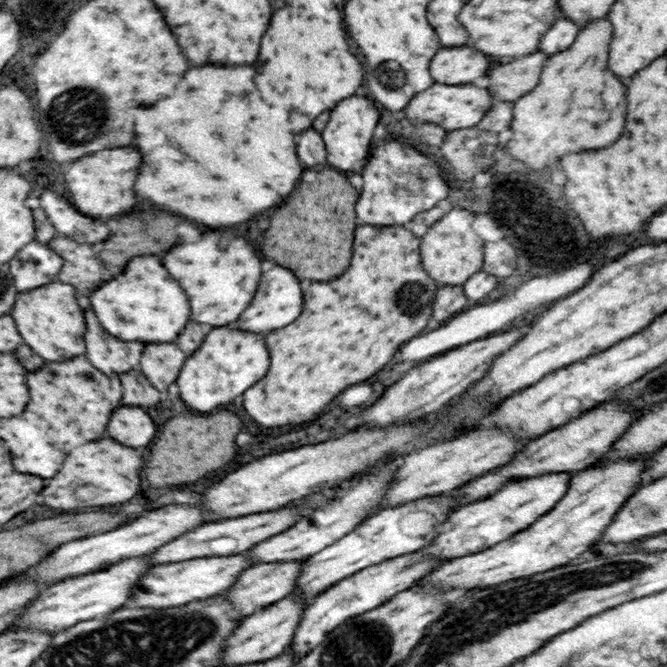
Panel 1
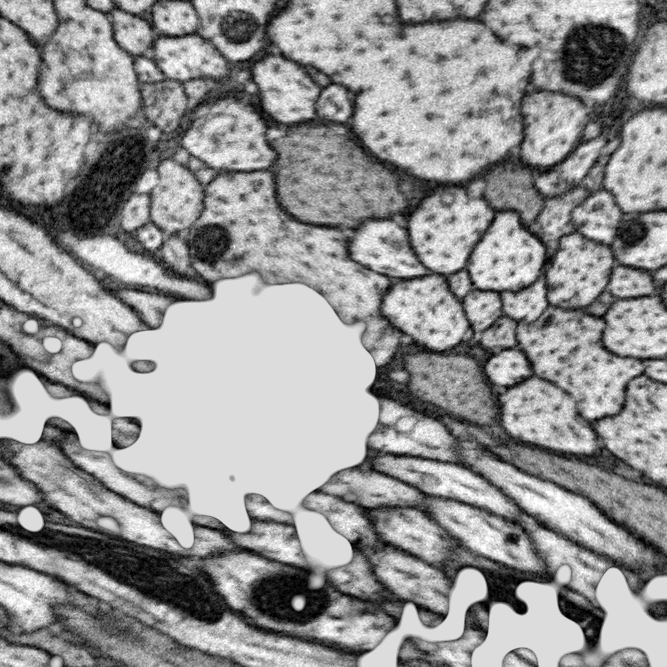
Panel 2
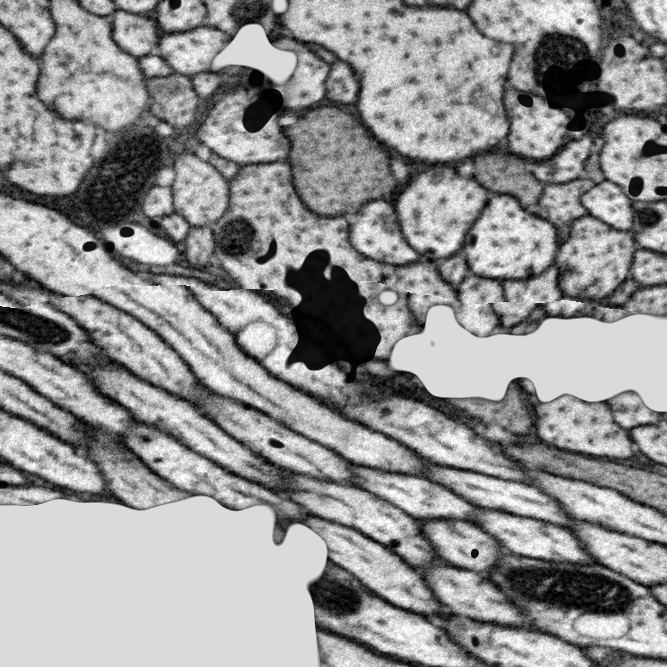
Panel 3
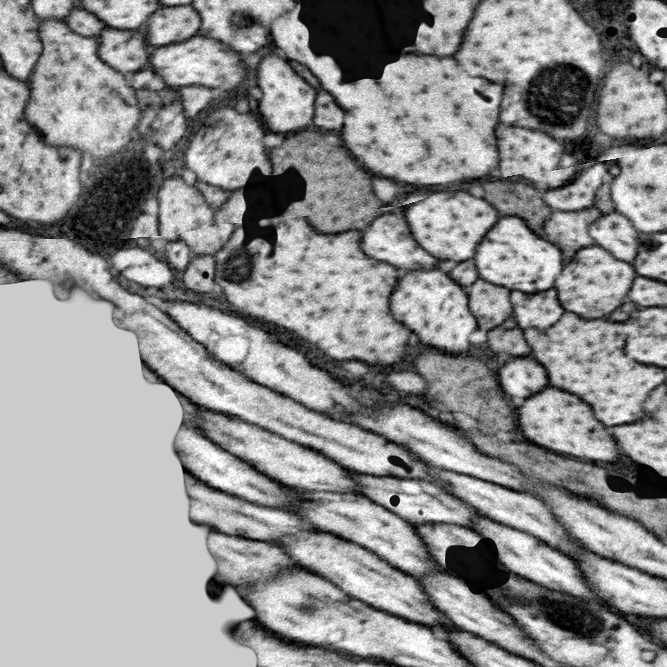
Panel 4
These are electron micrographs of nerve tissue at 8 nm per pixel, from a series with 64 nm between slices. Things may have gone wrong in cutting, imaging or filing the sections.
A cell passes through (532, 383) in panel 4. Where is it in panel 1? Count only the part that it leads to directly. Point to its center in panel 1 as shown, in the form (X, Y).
(133, 427)

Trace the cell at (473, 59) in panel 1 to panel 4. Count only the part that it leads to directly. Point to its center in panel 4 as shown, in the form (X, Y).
(170, 26)

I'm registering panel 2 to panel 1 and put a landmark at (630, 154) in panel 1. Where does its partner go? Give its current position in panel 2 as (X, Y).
(28, 111)

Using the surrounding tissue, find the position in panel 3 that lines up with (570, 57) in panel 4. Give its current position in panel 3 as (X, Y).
(575, 30)

